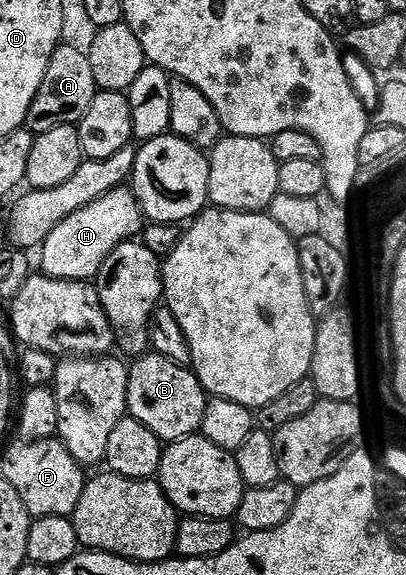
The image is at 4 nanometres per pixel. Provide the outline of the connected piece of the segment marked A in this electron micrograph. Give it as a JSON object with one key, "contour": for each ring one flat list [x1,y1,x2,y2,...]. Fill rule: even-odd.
{"contour":[[68,42,61,43,46,66,46,74,42,78,42,86,38,86,34,102,30,102,26,121,28,131,39,134,46,130,54,130,54,126,79,125,86,110,90,110,90,102,94,102,97,91,94,70,90,70,87,51,80,49,79,52,78,49,71,48]]}

